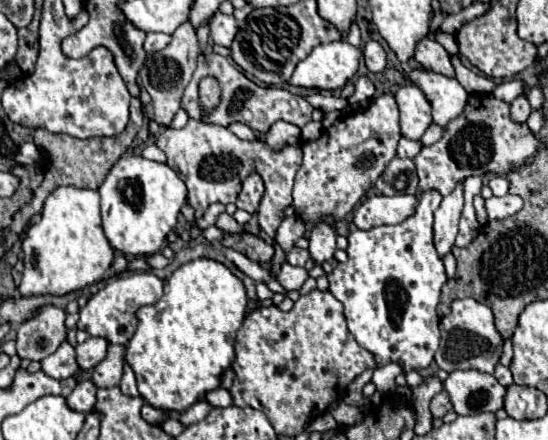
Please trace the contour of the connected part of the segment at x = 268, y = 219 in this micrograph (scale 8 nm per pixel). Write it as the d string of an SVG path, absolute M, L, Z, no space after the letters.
M189 119L183 129L167 127L163 133L159 133L155 145L167 155L167 165L187 177L187 203L195 209L197 219L211 203L235 203L245 177L249 177L251 173L259 173L265 181L265 197L259 207L259 227L263 227L269 237L277 235L277 227L285 219L283 211L287 207L293 207L291 191L295 173L301 167L301 143L275 149L261 139L243 141L221 125Z

